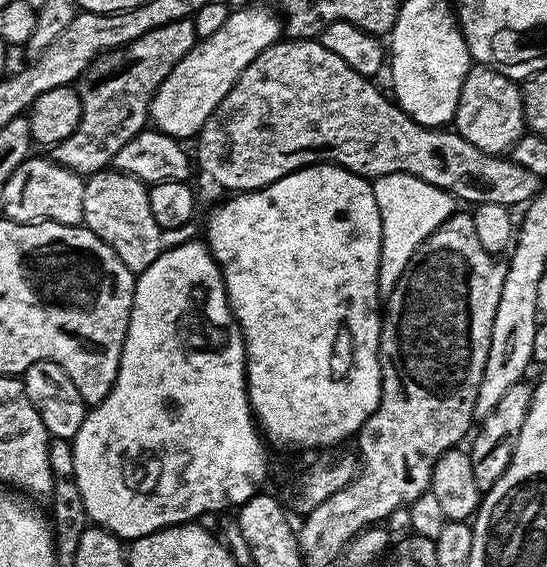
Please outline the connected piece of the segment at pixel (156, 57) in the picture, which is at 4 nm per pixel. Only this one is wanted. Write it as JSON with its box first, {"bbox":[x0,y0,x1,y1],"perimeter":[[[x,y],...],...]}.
{"bbox":[51,17,197,175],"perimeter":[[[191,17],[154,27],[154,31],[142,35],[134,42],[135,48],[140,50],[126,54],[117,73],[83,90],[80,99],[82,119],[78,119],[78,127],[74,127],[74,135],[70,135],[70,139],[62,139],[62,143],[51,146],[51,160],[81,175],[109,168],[115,162],[118,151],[122,151],[122,147],[126,147],[126,143],[130,143],[130,139],[134,139],[134,135],[149,124],[156,92],[172,68],[196,46],[197,40]]]}

